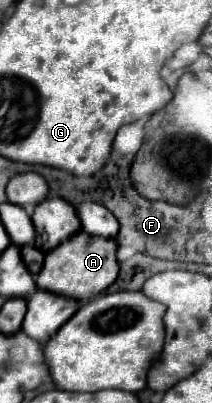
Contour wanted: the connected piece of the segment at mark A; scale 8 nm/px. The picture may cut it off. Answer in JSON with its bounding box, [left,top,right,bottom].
[37,232,119,302]

